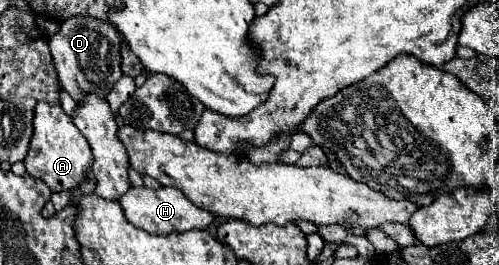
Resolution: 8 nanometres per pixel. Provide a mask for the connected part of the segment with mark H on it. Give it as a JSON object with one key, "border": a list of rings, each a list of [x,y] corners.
{"border":[[[146,186],[130,188],[122,198],[118,198],[118,204],[122,206],[128,222],[132,222],[136,228],[142,228],[152,234],[170,234],[170,232],[188,232],[188,230],[202,230],[206,228],[214,216],[196,204],[192,204],[178,188],[158,188],[150,190]]]}

